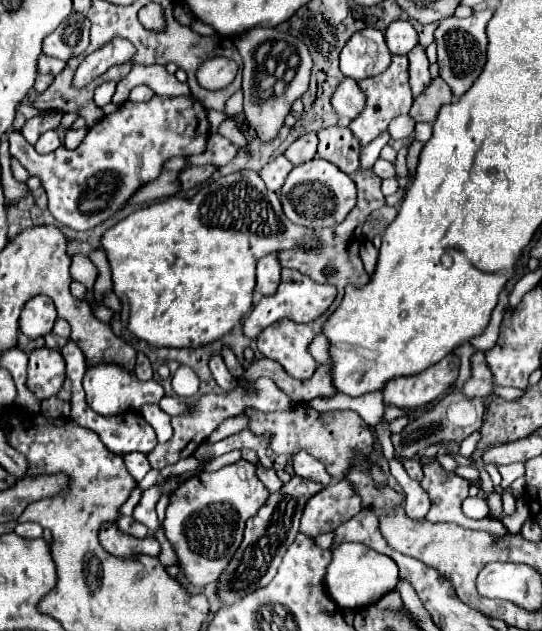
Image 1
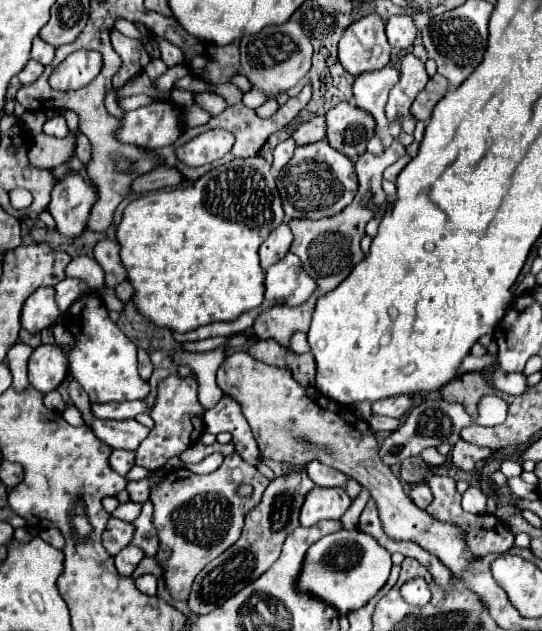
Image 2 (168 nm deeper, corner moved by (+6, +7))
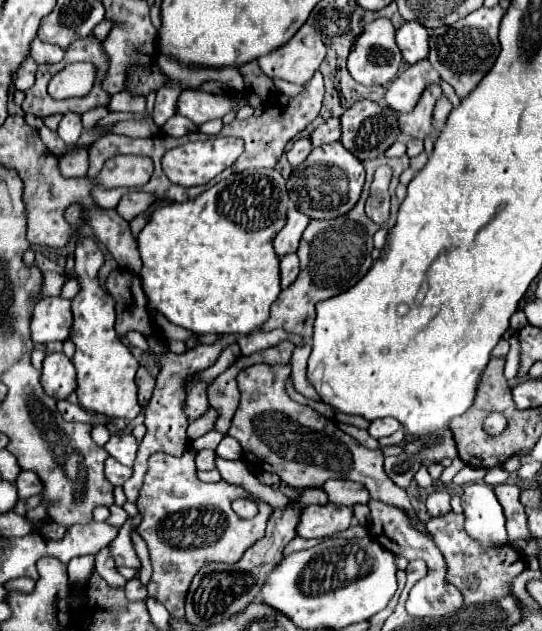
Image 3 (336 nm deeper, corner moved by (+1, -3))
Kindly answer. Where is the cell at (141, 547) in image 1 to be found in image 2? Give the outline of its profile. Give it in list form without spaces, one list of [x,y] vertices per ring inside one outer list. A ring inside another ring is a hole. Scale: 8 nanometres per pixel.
[[[127,545],[125,549],[121,549],[115,555],[115,567],[121,575],[131,575],[143,557],[145,557],[143,549],[139,549],[135,545]]]

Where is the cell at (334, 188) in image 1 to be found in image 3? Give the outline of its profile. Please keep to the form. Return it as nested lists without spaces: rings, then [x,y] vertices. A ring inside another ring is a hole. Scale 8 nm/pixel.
[[[340,141],[328,143],[312,149],[304,163],[300,163],[290,175],[286,187],[290,193],[290,201],[310,219],[332,219],[350,211],[358,199],[364,185],[364,165],[362,161],[348,151]]]

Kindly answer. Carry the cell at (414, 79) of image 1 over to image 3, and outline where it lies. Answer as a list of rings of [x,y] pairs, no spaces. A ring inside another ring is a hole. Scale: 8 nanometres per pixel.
[[[440,85],[428,87],[422,93],[422,99],[414,107],[414,111],[400,115],[402,119],[402,133],[406,137],[416,137],[416,139],[426,139],[434,135],[434,125],[432,125],[432,111],[436,101],[442,97]]]

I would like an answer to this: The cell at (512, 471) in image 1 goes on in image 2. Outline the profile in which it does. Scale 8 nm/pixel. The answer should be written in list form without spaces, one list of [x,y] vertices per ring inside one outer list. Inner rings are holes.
[[[505,459],[503,463],[501,463],[501,473],[505,475],[505,477],[517,477],[517,475],[521,475],[521,465],[517,463],[517,461],[513,461],[513,459]]]

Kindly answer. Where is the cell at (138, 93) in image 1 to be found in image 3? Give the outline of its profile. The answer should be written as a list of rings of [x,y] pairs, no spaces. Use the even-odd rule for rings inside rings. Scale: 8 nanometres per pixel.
[[[70,149],[60,157],[60,171],[64,177],[86,177],[88,173],[88,149]]]

